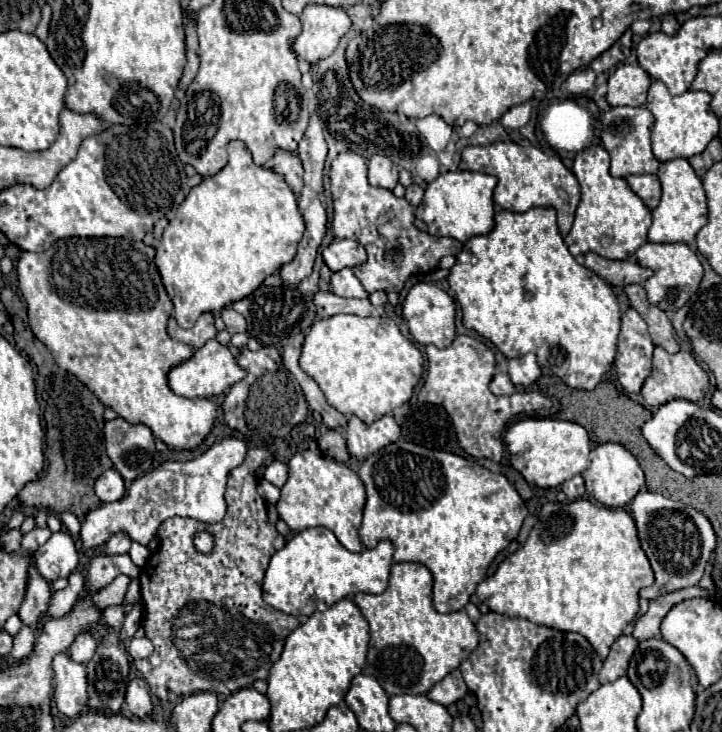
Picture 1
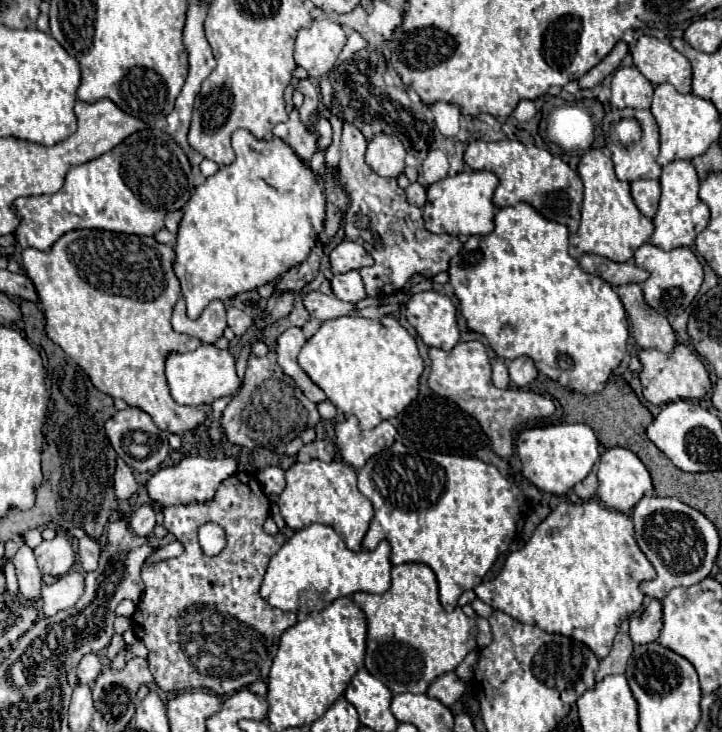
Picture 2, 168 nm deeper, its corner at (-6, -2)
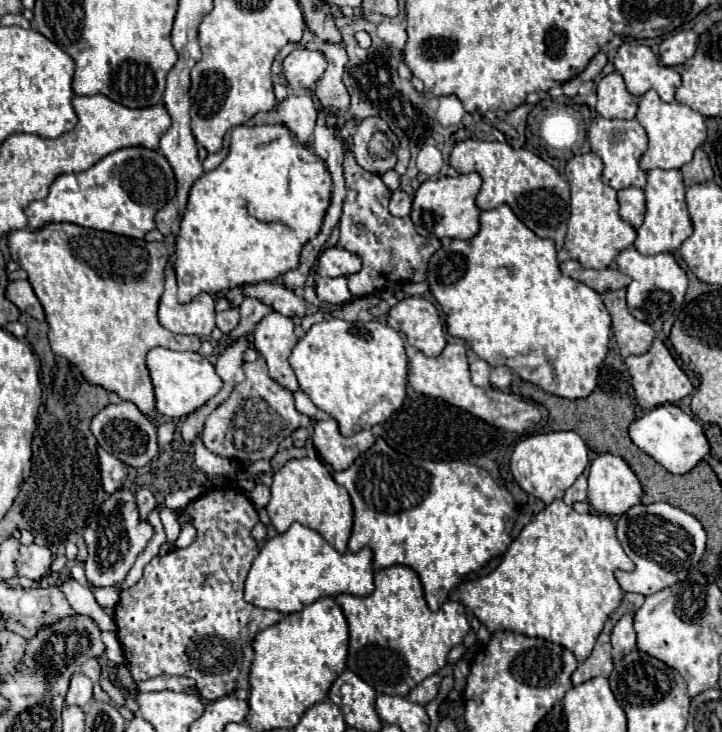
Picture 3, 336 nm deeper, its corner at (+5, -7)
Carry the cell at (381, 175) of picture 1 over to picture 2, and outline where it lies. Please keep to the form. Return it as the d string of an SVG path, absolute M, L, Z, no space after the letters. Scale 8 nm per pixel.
M375 134L365 152L365 162L385 178L397 178L405 168L405 148L395 134Z

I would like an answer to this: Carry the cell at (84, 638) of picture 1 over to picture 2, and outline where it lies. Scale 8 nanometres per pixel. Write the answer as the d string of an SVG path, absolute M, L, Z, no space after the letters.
M97 654L83 656L83 660L81 660L79 668L77 668L79 682L85 684L85 686L91 686L97 680L97 676L101 674L101 668L103 668L103 664L101 664L101 660L99 660Z

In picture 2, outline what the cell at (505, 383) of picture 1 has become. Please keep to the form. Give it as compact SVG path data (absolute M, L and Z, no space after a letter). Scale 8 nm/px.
M503 360L493 362L493 384L497 388L507 388L509 386L509 372L507 372L507 366L503 364Z

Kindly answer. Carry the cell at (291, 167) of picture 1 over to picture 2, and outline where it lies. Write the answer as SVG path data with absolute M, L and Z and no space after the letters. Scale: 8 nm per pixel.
M293 110L289 114L287 122L281 122L281 124L277 124L273 128L273 136L283 138L299 154L299 158L303 158L305 162L309 162L311 156L317 152L319 134L315 130L315 124L317 124L319 116L321 116L321 112L311 114L309 122L303 122L301 116L299 116L299 112Z

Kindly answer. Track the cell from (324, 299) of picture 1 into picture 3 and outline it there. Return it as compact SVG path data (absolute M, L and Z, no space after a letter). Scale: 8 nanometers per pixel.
M278 283L246 285L244 295L256 297L256 299L272 305L272 309L284 317L304 317L306 315L306 301L302 297L298 297L294 291L288 291L286 287L282 287Z

